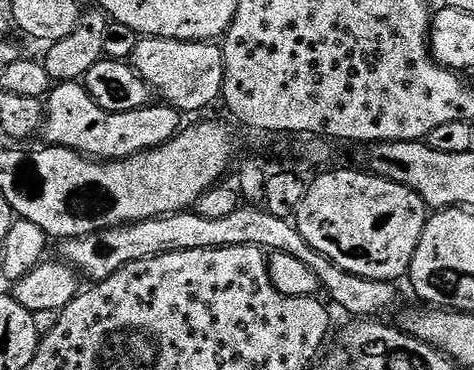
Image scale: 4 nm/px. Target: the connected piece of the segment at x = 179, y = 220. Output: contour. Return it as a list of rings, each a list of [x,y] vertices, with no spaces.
[[[241,205],[233,213],[229,213],[226,217],[201,217],[193,209],[186,211],[178,211],[176,215],[162,215],[156,219],[146,219],[145,221],[137,221],[136,223],[127,223],[123,227],[110,227],[104,231],[98,231],[92,235],[82,235],[80,239],[69,239],[62,244],[63,255],[62,262],[71,264],[80,276],[91,278],[91,281],[107,279],[113,273],[117,273],[117,269],[121,269],[125,265],[129,265],[133,261],[141,261],[142,259],[152,259],[154,255],[164,255],[170,251],[188,251],[189,249],[217,249],[218,247],[232,247],[233,245],[249,245],[250,247],[261,247],[264,252],[270,253],[280,251],[281,253],[290,253],[292,257],[297,257],[297,261],[304,262],[309,265],[309,269],[313,269],[313,273],[317,273],[319,278],[319,286],[325,292],[326,298],[332,304],[336,303],[339,307],[344,307],[351,314],[351,317],[383,317],[386,311],[391,311],[398,301],[399,295],[395,292],[396,284],[394,282],[386,283],[385,281],[377,281],[376,279],[366,279],[365,277],[357,277],[353,273],[349,273],[345,269],[341,269],[333,261],[329,261],[329,257],[325,257],[321,253],[317,253],[317,249],[313,249],[313,245],[309,245],[309,241],[305,241],[305,237],[301,237],[299,228],[295,226],[291,219],[282,219],[281,217],[273,217],[273,213],[269,213],[262,206],[247,207]]]

